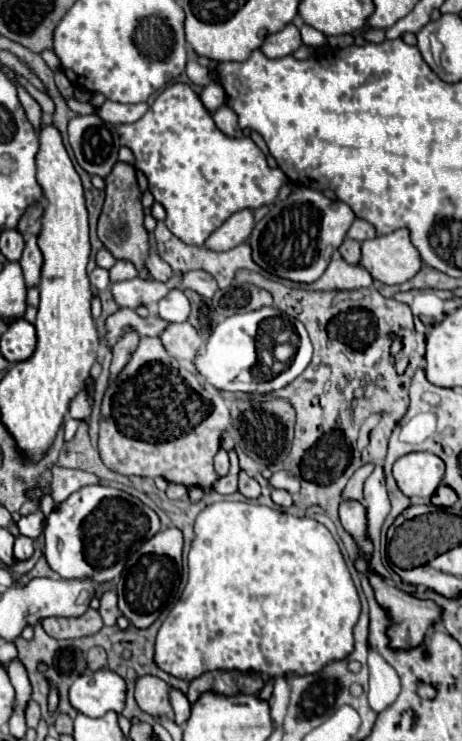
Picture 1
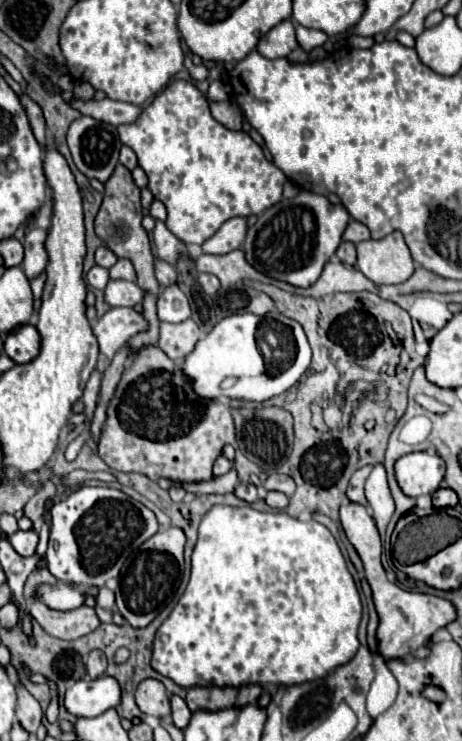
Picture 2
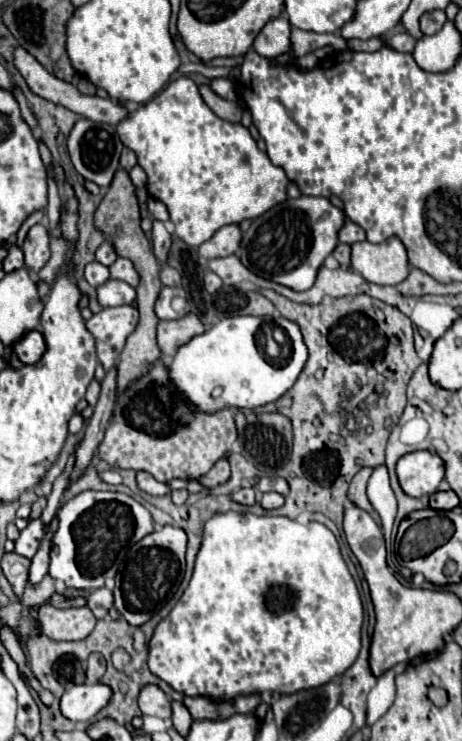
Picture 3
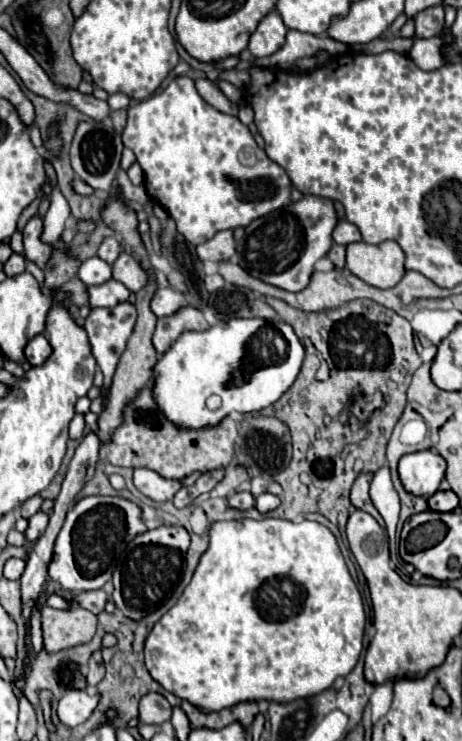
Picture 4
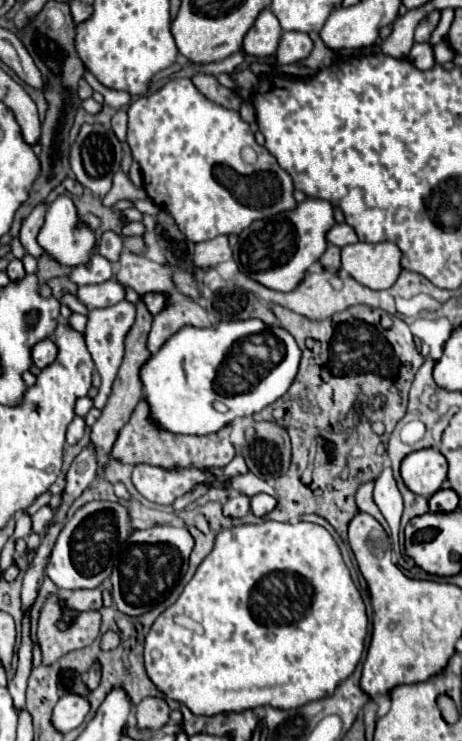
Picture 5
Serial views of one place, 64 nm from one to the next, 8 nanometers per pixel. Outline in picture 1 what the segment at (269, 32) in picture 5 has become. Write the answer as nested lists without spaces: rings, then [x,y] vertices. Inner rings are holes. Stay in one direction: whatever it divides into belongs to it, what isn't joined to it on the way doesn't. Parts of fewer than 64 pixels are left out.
[[[286,24],[282,30],[268,36],[264,40],[264,44],[260,46],[260,50],[268,58],[282,58],[282,56],[288,56],[294,50],[298,50],[300,44],[302,44],[302,40],[300,40],[298,28],[294,24]]]

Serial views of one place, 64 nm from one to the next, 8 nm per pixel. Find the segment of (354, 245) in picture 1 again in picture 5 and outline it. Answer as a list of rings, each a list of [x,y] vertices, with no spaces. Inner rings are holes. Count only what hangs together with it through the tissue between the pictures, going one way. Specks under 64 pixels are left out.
[[[330,244],[318,262],[320,262],[326,270],[330,270],[332,274],[336,274],[338,268],[340,268],[340,248],[336,248],[336,246]]]

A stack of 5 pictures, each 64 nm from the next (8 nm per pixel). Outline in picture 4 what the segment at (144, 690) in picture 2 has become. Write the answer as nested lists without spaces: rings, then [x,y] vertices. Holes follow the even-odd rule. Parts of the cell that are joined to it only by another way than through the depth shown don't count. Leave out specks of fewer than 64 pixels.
[[[148,694],[140,700],[138,720],[142,724],[162,724],[170,720],[170,714],[172,714],[172,706],[160,694]]]

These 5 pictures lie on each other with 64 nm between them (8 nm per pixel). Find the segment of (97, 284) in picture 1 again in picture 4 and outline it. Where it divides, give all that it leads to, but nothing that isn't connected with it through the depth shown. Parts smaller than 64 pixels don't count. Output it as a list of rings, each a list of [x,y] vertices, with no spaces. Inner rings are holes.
[[[98,256],[88,258],[82,262],[80,270],[78,270],[78,278],[86,284],[86,286],[94,286],[94,284],[104,284],[112,278],[112,266],[104,260],[100,260]]]

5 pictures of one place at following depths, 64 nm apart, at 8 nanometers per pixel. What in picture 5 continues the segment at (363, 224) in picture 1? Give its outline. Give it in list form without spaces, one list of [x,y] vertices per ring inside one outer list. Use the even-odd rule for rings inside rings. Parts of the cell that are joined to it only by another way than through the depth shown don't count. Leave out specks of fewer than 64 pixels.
[[[336,224],[326,234],[326,240],[328,240],[328,244],[334,244],[334,246],[342,248],[342,246],[348,246],[348,244],[358,242],[358,236],[356,236],[356,232],[352,228],[348,228],[348,224]]]

